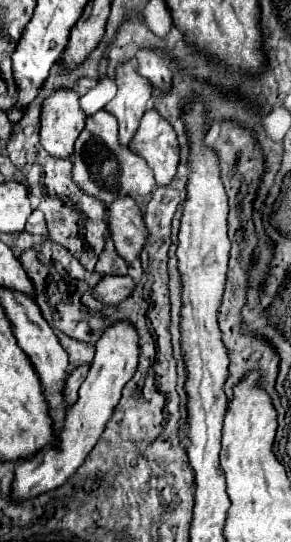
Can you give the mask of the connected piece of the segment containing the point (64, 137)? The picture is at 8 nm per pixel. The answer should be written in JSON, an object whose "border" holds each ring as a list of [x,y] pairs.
{"border":[[[72,90],[54,92],[42,108],[40,144],[54,158],[70,158],[74,142],[82,132],[86,114],[78,104],[78,94]]]}

